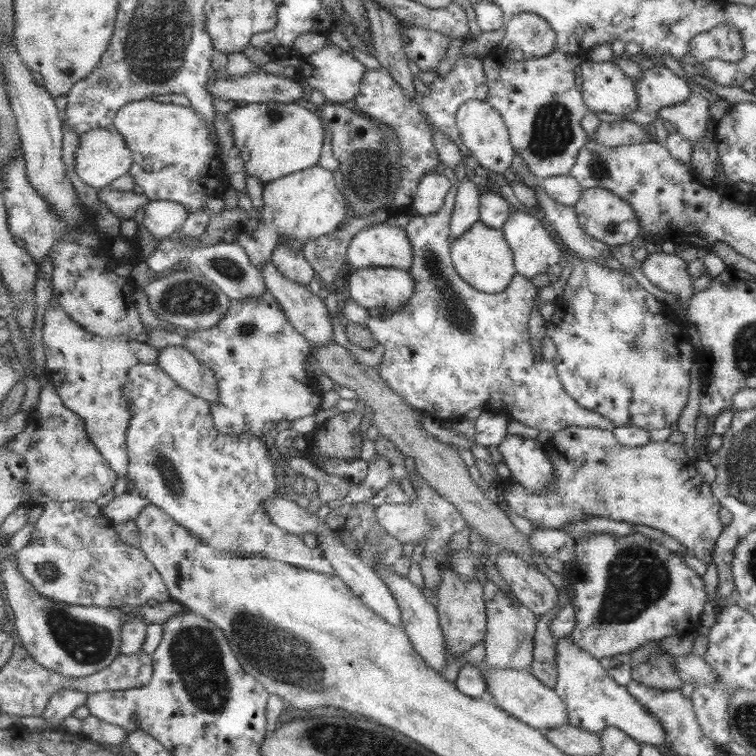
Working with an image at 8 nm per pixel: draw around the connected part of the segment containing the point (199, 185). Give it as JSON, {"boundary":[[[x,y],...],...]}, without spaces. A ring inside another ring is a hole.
{"boundary":[[[142,99],[129,102],[117,114],[114,124],[129,142],[134,151],[135,164],[131,175],[137,180],[137,184],[143,187],[144,193],[152,201],[171,200],[180,202],[190,212],[198,212],[208,209],[206,199],[212,196],[222,196],[230,186],[230,178],[224,169],[222,150],[216,134],[208,126],[206,118],[190,106],[182,106],[173,103],[157,102],[152,99]]]}

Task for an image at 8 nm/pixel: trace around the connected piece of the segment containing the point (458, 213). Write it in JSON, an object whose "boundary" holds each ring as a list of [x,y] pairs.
{"boundary":[[[471,177],[460,180],[458,186],[456,204],[453,206],[453,218],[450,221],[450,242],[460,238],[462,232],[466,232],[479,220],[479,206],[481,192]]]}

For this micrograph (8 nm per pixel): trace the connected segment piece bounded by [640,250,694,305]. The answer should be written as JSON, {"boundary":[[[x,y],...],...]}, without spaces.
{"boundary":[[[656,251],[640,264],[644,276],[654,286],[676,295],[684,305],[694,294],[694,282],[688,274],[688,264],[675,253]]]}

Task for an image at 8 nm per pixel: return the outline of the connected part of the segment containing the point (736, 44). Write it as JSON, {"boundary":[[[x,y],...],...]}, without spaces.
{"boundary":[[[720,24],[713,30],[698,34],[690,40],[690,55],[704,62],[711,58],[720,58],[726,62],[737,63],[744,55],[742,37],[729,25]]]}

